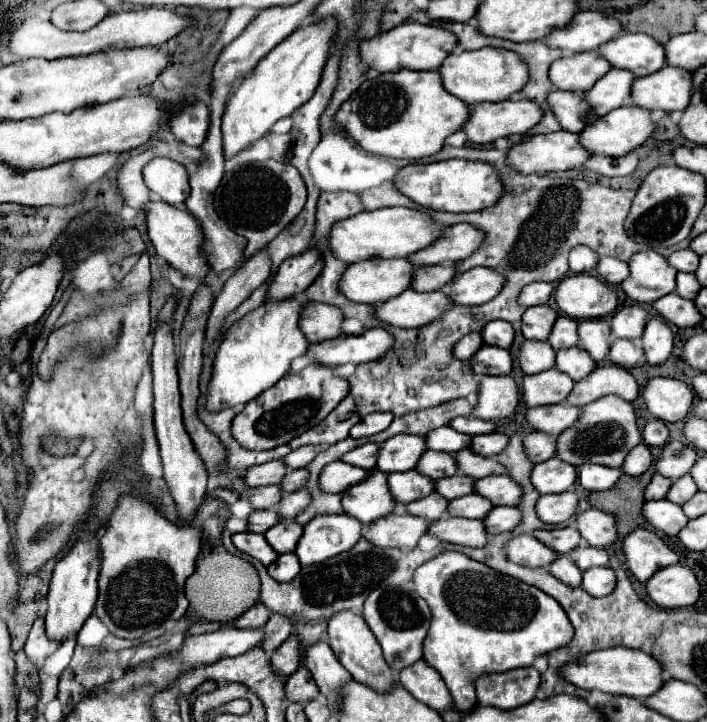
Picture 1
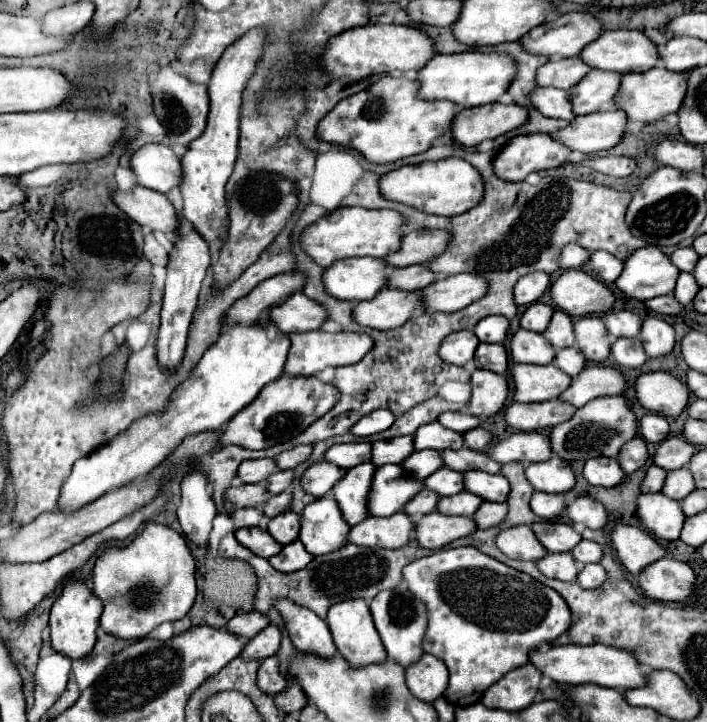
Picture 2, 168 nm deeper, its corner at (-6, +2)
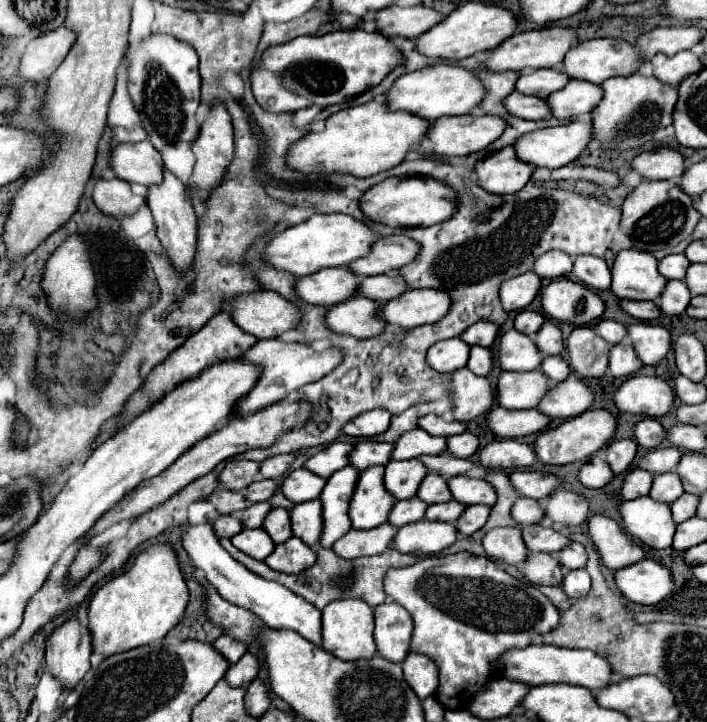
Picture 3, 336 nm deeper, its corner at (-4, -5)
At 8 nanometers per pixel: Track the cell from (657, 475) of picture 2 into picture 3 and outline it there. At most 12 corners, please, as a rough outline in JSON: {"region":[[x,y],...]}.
{"region":[[635,469],[625,477],[623,499],[649,495],[651,473]]}

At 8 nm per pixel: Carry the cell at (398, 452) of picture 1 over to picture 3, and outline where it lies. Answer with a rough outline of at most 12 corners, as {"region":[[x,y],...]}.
{"region":[[361,441],[351,465],[365,471],[391,461],[391,443]]}

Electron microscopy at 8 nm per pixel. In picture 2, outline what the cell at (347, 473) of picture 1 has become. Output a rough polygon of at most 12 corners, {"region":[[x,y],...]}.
{"region":[[315,462],[303,472],[301,486],[321,498],[343,476],[343,468]]}

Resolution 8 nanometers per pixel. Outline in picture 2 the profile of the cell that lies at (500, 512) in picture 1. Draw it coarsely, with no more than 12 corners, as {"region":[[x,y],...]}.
{"region":[[483,502],[473,514],[477,528],[499,526],[507,504]]}

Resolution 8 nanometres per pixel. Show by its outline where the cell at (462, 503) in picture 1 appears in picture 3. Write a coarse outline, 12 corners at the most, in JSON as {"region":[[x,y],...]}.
{"region":[[457,501],[429,505],[429,521],[455,523],[467,507]]}

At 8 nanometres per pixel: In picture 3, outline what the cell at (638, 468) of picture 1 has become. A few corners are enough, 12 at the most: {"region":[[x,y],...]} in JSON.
{"region":[[613,441],[605,449],[607,463],[615,475],[627,473],[637,443]]}

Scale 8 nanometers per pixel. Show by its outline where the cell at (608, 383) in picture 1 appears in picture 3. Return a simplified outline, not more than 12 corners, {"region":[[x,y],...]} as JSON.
{"region":[[571,375],[543,397],[539,411],[569,419],[587,411],[593,389]]}

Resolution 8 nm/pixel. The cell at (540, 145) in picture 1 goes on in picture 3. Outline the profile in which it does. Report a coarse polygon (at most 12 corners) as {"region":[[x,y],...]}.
{"region":[[515,147],[477,161],[489,193],[517,193],[535,165],[515,159]]}

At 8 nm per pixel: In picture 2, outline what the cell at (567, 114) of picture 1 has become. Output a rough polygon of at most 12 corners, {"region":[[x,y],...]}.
{"region":[[537,86],[529,102],[543,116],[573,120],[567,90]]}

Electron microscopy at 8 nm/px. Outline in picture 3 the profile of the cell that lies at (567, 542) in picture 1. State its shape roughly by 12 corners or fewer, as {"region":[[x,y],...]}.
{"region":[[543,525],[523,527],[529,551],[557,555],[571,543]]}

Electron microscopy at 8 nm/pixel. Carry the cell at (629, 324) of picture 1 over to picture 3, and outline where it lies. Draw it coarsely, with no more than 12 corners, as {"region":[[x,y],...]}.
{"region":[[601,319],[595,329],[611,345],[627,335],[627,327]]}

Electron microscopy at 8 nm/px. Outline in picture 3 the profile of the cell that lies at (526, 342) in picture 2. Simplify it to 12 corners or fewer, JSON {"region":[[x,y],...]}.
{"region":[[501,335],[499,365],[505,371],[533,371],[543,353],[529,335]]}

